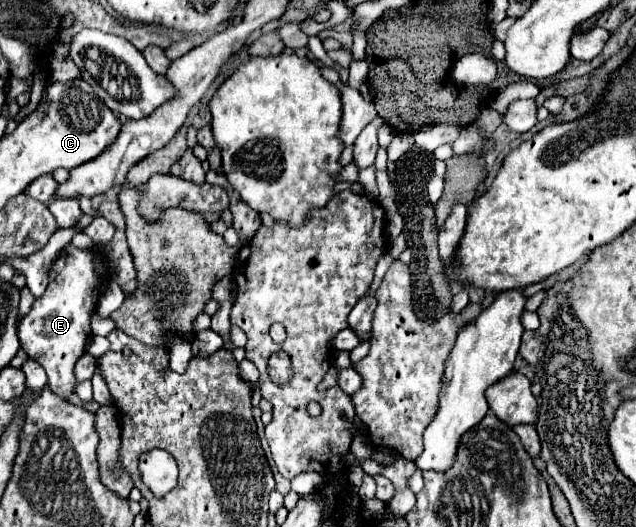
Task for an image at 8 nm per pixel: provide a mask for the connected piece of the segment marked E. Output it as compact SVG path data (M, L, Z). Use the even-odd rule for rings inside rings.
M68 243L51 265L45 295L33 303L29 315L19 323L19 341L23 351L47 371L49 389L65 401L77 385L73 367L85 353L85 343L91 335L89 319L97 307L103 285L105 279L95 273L91 249L80 249Z

